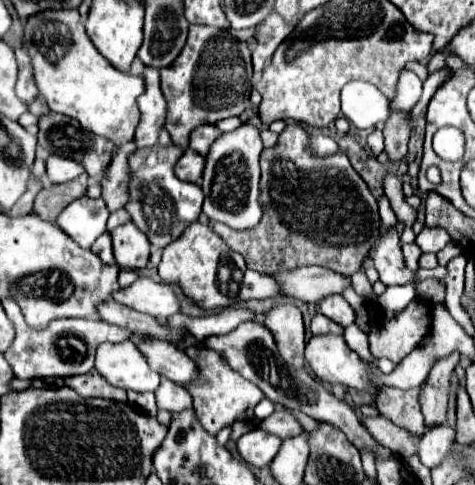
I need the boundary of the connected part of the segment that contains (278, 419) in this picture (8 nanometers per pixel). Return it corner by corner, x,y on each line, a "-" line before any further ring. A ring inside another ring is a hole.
276,409
268,419
264,419
260,423
262,429
266,429
268,433
280,437
280,439
290,439
290,437
296,437
300,433
304,433
300,421
286,409

